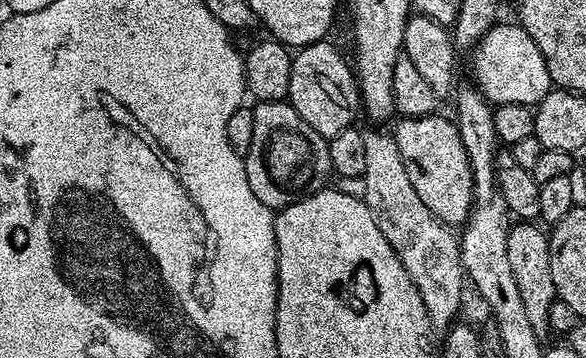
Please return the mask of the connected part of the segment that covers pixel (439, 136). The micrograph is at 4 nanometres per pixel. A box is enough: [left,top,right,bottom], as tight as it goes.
[392,115,473,226]

